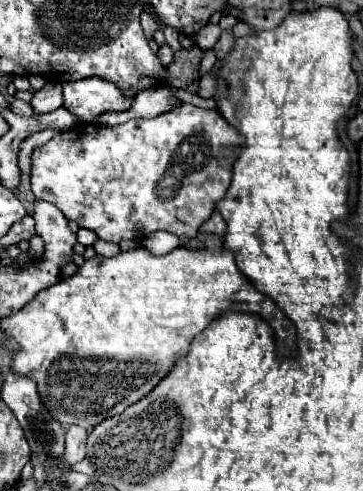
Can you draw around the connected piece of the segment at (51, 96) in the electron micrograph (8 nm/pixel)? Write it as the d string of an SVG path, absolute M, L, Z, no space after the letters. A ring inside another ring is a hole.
M46 83L42 89L38 89L32 97L32 107L36 115L52 113L62 105L62 85L60 83Z

